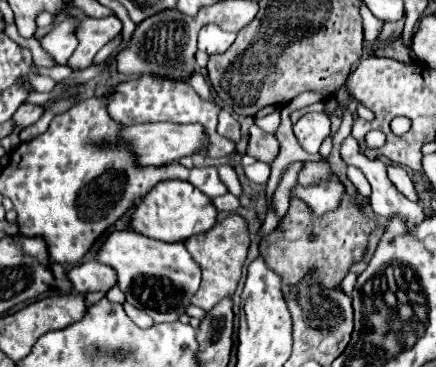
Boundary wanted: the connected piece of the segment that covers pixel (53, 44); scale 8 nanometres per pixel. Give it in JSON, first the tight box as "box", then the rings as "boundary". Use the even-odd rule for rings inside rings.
{"box":[40,21,76,65],"boundary":[[[60,21],[48,35],[42,37],[40,45],[56,65],[66,65],[68,57],[76,49],[76,35],[72,33],[72,25],[68,25],[68,21]]]}

